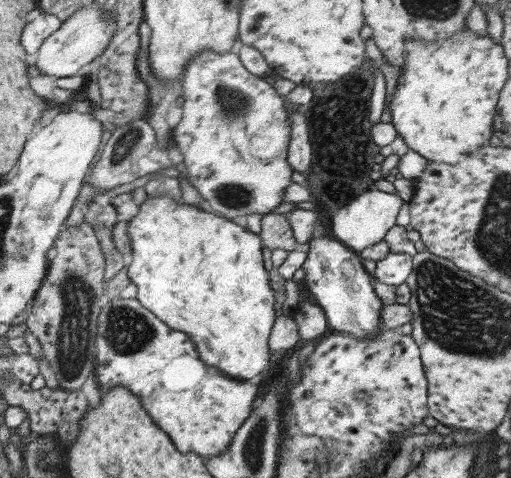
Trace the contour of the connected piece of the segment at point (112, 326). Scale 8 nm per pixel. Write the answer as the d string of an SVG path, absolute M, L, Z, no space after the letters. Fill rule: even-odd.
M117 298L102 307L98 315L96 347L99 365L95 367L95 377L102 394L113 387L123 387L137 395L145 411L153 421L173 439L181 453L199 453L203 457L217 457L228 451L237 429L249 420L255 410L259 385L251 381L237 381L223 375L219 369L209 367L199 359L193 338L185 332L171 329L156 315L145 309L137 298Z

